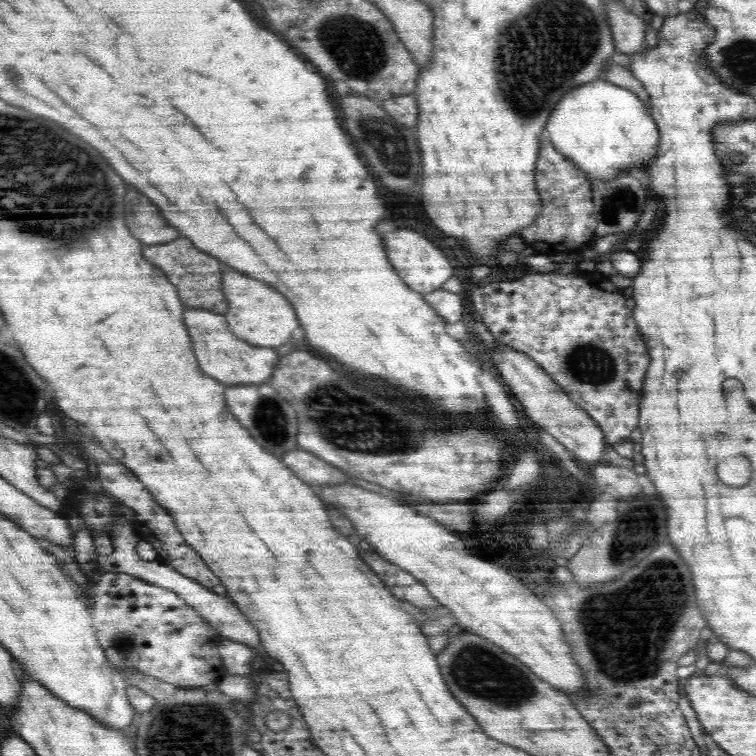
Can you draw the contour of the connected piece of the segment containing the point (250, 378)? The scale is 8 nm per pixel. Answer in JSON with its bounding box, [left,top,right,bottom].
[184,308,280,385]

